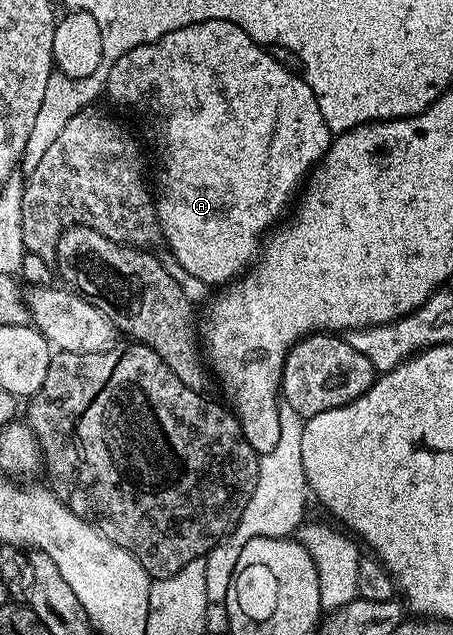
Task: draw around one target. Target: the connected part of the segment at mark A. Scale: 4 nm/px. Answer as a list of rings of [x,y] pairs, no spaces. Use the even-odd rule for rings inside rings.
[[[203,21],[194,23],[190,27],[182,27],[178,31],[170,31],[170,35],[162,35],[162,39],[154,43],[134,47],[134,51],[126,51],[122,59],[111,62],[109,69],[112,70],[107,70],[106,73],[107,96],[109,98],[112,96],[120,105],[140,105],[141,115],[148,117],[148,125],[152,128],[152,137],[157,145],[156,153],[164,164],[164,178],[160,181],[160,193],[158,189],[158,196],[155,198],[156,214],[160,217],[160,232],[163,240],[165,242],[168,240],[177,263],[190,276],[197,277],[208,285],[216,285],[215,287],[227,286],[248,272],[261,252],[266,234],[289,212],[294,198],[301,192],[310,174],[324,160],[329,147],[332,146],[334,136],[332,127],[326,123],[326,119],[322,119],[322,111],[318,107],[318,99],[314,99],[314,91],[310,91],[310,87],[299,72],[291,73],[278,58],[271,57],[268,53],[271,52],[265,46],[250,39],[250,35],[246,35],[246,31],[242,31],[242,27],[234,23]]]

